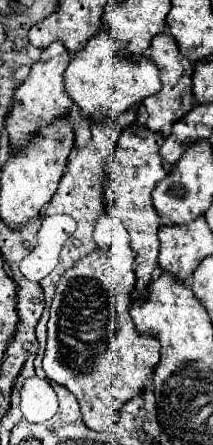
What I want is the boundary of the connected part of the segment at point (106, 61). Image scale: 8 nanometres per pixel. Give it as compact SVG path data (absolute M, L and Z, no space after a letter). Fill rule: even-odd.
M99 31L79 53L73 55L65 71L65 91L79 107L81 115L93 123L101 123L109 117L119 117L133 105L143 103L147 97L161 89L159 69L147 57L135 57L127 61L117 55L117 43L109 31Z

